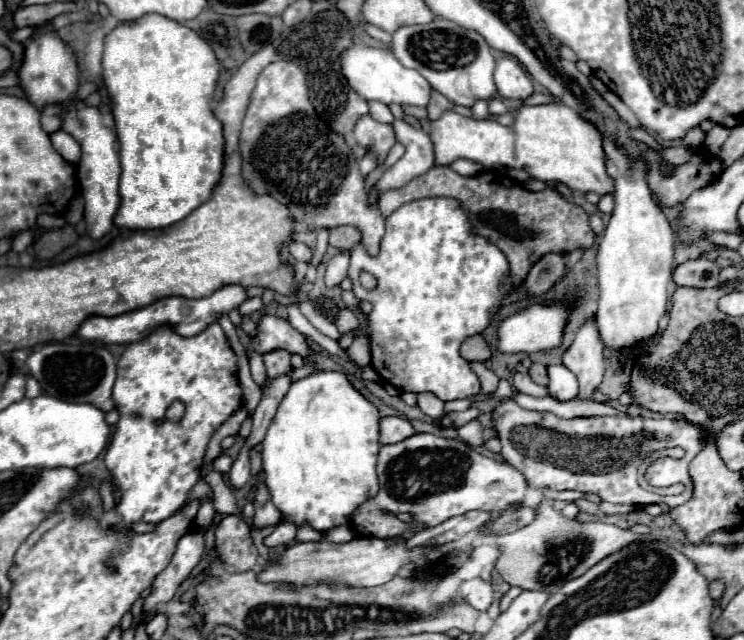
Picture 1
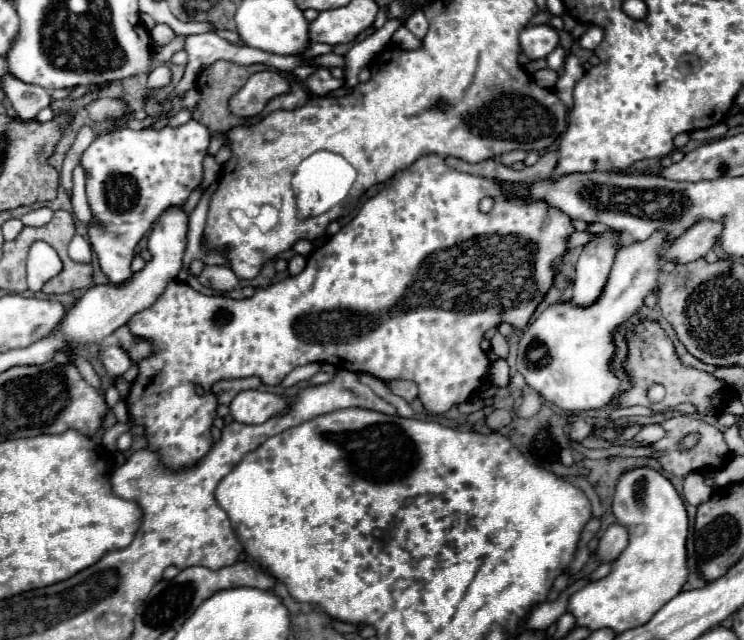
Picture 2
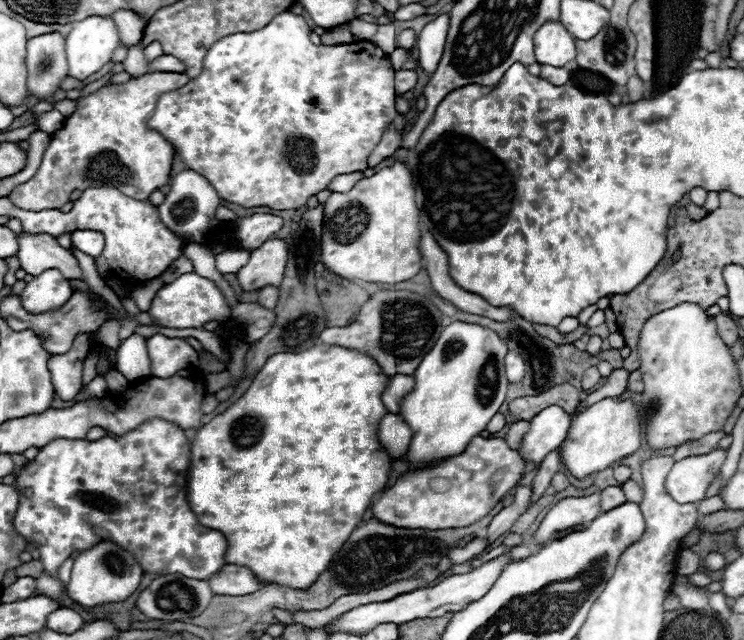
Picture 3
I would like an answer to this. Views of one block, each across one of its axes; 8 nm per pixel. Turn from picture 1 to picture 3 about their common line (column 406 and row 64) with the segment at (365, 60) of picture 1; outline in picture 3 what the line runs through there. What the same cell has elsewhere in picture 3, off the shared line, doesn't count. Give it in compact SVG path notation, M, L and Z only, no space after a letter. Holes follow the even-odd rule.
M88 16L76 22L66 38L68 76L86 80L110 62L118 46L120 38L112 16Z

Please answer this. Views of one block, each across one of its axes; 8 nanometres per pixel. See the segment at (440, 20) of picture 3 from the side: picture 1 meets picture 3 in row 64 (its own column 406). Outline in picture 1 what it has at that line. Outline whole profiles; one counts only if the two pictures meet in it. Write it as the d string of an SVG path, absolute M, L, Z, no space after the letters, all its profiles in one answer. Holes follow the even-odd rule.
M388 416L380 420L380 442L382 444L396 444L414 434L412 424L400 416Z

